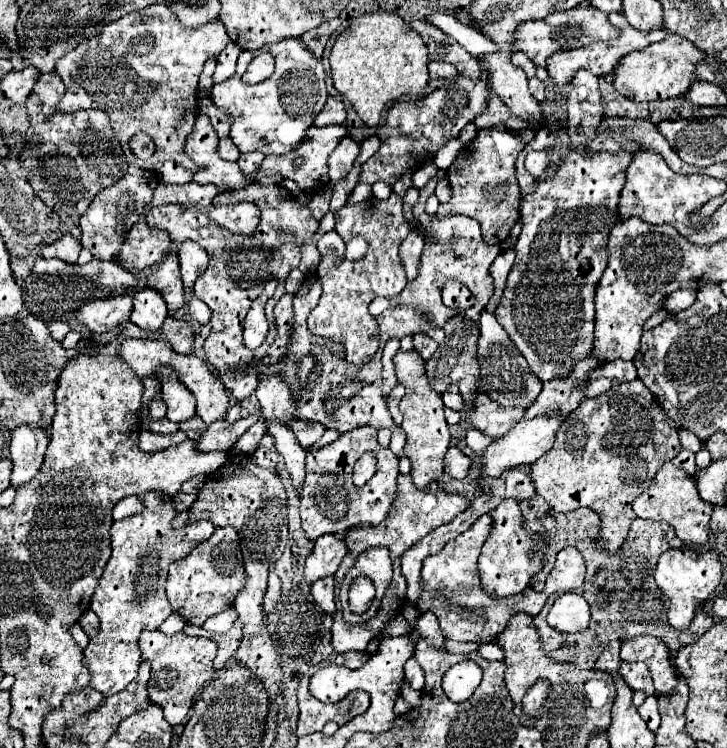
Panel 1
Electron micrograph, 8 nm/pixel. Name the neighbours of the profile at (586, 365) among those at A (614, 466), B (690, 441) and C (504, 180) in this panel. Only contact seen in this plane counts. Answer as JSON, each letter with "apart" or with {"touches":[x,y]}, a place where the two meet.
{"A":{"touches":[575,408]},"B":"apart","C":"apart"}

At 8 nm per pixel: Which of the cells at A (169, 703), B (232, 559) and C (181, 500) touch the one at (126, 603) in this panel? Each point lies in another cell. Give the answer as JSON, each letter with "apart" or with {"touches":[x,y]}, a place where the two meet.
{"A":{"touches":[138,640]},"B":{"touches":[176,561]},"C":{"touches":[173,506]}}

